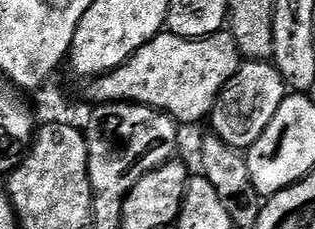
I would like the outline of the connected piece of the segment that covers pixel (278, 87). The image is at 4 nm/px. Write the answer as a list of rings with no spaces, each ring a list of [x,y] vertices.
[[[244,60],[238,71],[225,83],[221,95],[217,95],[217,103],[212,107],[209,118],[210,132],[229,143],[229,147],[246,151],[253,143],[257,143],[257,139],[261,139],[261,131],[273,123],[277,107],[281,107],[287,96],[287,84],[271,61]]]

